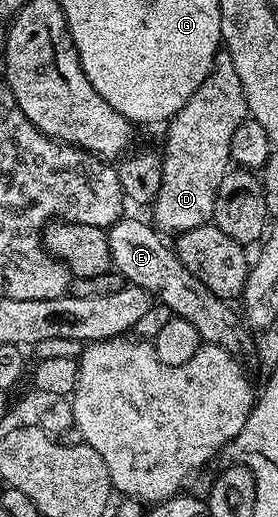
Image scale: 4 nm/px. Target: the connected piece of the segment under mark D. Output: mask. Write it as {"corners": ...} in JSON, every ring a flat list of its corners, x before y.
{"corners":[[221,52,216,55,216,59,206,76,206,80,202,80,202,84,198,84,198,92,194,92,194,96,190,96,190,100,186,100,186,104,182,104,180,111,167,123,166,129,168,129,168,135,164,138,164,150,162,149,162,157,160,159,160,163,162,164,162,188,158,188,158,196,150,207,150,213,152,213,150,218,157,230,163,232,165,235,172,234,171,236,179,236,185,234,190,228,207,226,212,222,214,200,218,196,218,184,222,184,222,176,226,176,230,169,231,141,234,139,234,132,238,131,238,126,244,123,248,117,248,101,244,95,242,80,238,80,238,72,234,68,234,60,230,60,230,56,226,52]]}

